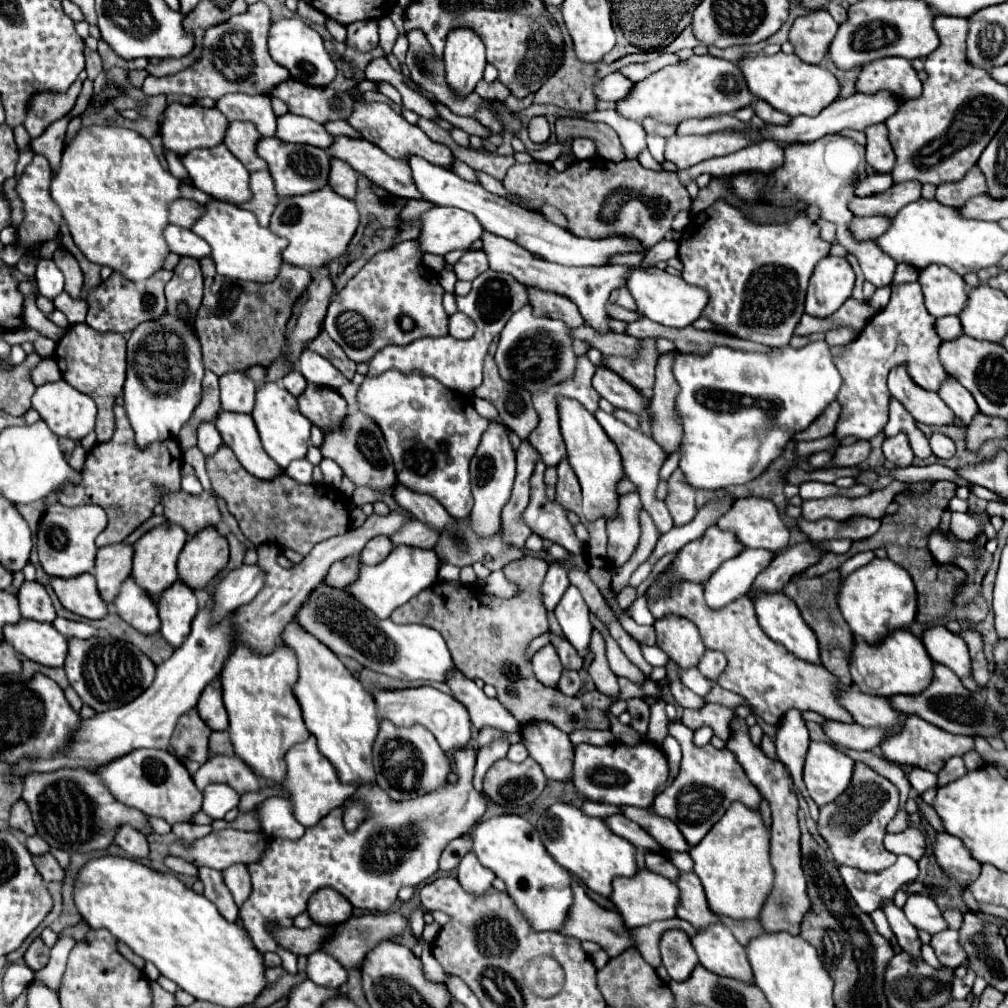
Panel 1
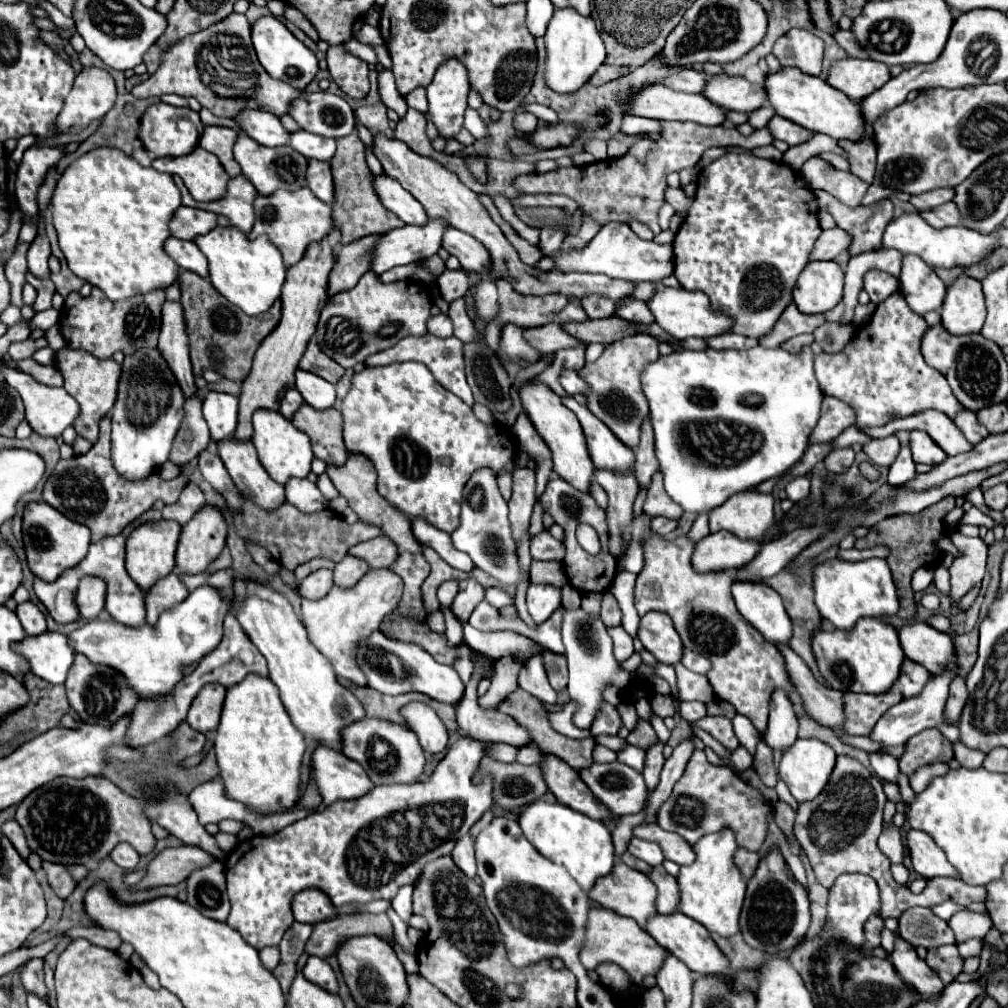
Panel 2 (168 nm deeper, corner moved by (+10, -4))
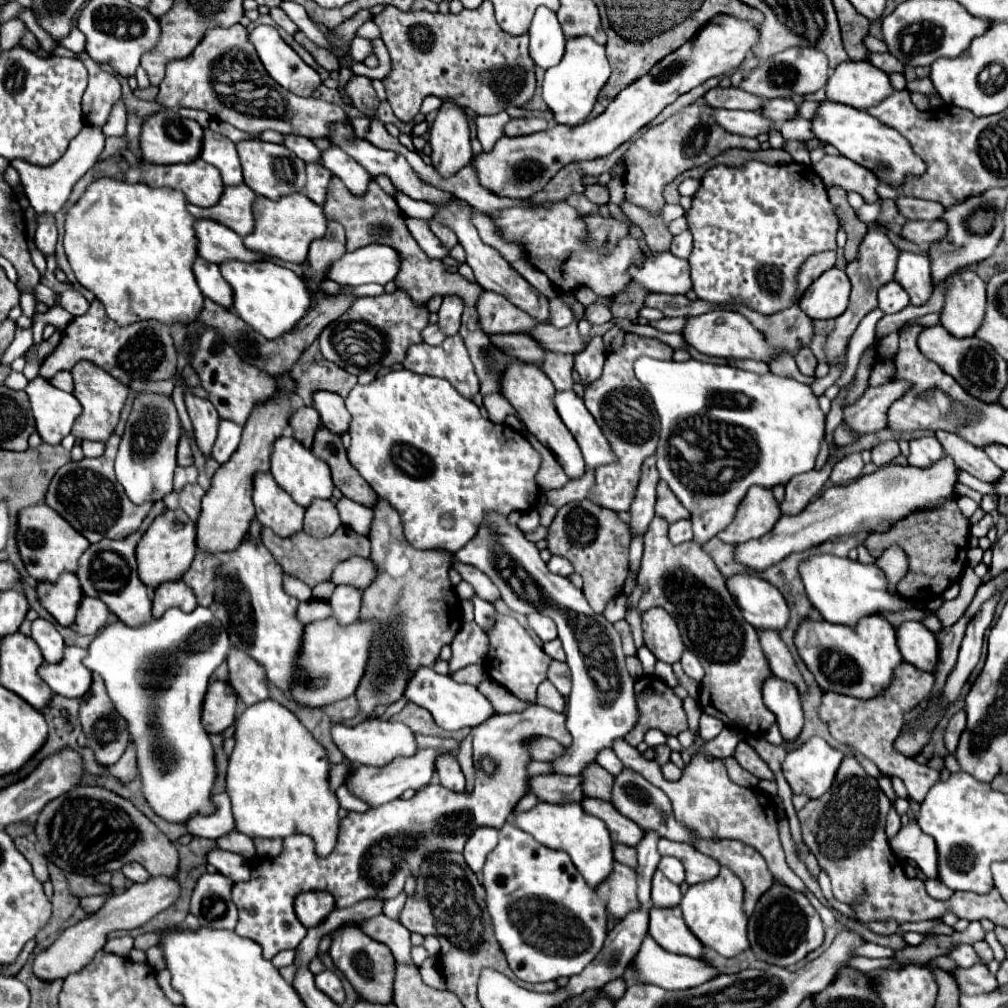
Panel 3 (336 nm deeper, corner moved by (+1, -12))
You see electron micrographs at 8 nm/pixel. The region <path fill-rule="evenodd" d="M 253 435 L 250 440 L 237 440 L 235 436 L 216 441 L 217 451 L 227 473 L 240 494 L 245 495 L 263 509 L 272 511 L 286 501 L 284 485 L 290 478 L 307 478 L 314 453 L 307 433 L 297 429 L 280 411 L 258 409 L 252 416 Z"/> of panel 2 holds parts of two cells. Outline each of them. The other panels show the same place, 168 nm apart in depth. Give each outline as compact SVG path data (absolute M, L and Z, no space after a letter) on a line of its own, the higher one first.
M262 408L253 412L252 424L254 432L250 440L257 450L259 462L277 484L284 486L290 478L307 478L314 459L307 433L297 429L280 411L272 409Z
M231 436L226 440L216 441L215 445L217 445L218 455L223 460L227 473L229 473L235 488L239 490L240 494L245 495L259 507L269 511L286 501L284 486L277 484L277 481L265 471L265 468L259 462L257 450L251 440L237 440L235 436Z

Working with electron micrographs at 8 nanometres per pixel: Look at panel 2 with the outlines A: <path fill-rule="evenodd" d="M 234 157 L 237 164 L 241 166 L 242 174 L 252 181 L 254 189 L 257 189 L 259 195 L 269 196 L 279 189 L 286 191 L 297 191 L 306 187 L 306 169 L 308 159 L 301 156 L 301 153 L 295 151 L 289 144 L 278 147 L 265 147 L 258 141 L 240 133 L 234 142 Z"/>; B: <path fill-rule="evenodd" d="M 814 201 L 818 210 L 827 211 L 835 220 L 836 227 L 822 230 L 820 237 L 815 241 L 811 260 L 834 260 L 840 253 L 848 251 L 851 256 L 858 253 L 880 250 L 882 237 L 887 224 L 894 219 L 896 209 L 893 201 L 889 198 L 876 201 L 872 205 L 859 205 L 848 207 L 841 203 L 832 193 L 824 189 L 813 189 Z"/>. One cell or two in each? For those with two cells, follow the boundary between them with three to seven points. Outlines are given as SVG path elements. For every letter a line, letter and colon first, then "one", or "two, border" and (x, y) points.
A: one
B: two, border (836, 226), (840, 226), (851, 237), (848, 250)

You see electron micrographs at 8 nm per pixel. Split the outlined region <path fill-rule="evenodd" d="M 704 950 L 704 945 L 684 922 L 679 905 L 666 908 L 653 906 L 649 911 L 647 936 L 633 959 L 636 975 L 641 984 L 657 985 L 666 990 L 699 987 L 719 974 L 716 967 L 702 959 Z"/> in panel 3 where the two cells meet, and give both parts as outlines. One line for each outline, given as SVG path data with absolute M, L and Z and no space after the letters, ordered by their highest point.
M679 905L666 908L651 907L647 936L652 937L669 953L694 959L703 958L704 945L688 929Z
M649 936L644 938L644 942L642 942L633 962L635 963L636 975L641 984L657 985L666 990L682 990L699 987L699 985L713 980L719 974L718 969L710 963L705 963L705 960L669 953L669 951L662 949Z

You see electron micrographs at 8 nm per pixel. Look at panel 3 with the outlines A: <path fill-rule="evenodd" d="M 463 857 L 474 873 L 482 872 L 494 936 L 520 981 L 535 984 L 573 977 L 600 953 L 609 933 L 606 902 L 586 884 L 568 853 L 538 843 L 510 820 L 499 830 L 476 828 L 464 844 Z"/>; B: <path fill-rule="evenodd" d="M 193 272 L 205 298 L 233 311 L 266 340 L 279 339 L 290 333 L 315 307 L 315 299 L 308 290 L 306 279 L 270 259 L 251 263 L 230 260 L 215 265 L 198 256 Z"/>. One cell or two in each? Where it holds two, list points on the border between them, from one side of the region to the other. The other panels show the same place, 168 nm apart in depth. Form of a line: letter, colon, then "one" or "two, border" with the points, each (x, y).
A: two, border (499, 830), (497, 842), (487, 854), (481, 871)
B: two, border (219, 265), (221, 276), (230, 286), (232, 292), (233, 301), (231, 309)

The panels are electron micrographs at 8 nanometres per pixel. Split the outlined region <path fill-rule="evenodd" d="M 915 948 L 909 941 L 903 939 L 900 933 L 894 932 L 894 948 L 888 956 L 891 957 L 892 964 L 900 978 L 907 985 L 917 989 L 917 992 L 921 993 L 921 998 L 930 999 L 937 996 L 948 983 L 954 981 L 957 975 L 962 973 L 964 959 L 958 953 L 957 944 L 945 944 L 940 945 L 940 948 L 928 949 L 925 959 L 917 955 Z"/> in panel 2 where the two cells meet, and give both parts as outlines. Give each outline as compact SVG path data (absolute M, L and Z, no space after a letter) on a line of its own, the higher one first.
M894 932L894 948L888 956L891 957L900 978L907 985L917 989L917 992L921 993L921 998L930 999L941 993L946 985L927 966L925 960L917 955L915 948L909 941L903 939L900 933Z
M945 944L940 945L940 948L927 950L925 963L945 985L954 981L957 975L962 973L964 959L957 949L957 944Z

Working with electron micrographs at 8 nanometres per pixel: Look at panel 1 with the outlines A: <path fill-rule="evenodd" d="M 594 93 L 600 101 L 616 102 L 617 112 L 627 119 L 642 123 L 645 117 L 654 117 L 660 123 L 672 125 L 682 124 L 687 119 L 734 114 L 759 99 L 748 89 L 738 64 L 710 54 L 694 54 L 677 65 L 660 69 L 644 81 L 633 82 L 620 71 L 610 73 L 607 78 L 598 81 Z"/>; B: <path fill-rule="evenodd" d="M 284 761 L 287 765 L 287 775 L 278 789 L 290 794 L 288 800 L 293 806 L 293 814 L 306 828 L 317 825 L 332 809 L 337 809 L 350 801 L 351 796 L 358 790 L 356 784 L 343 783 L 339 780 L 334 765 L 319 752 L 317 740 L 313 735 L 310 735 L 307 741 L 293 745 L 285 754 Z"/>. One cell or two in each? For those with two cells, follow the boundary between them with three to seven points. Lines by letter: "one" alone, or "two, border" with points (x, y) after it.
A: two, border (635, 82), (627, 97), (616, 102)
B: one

